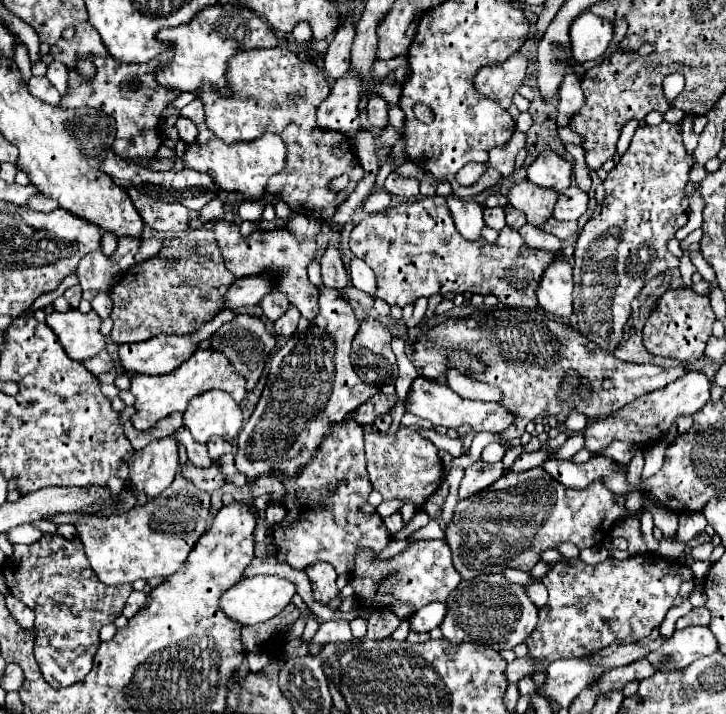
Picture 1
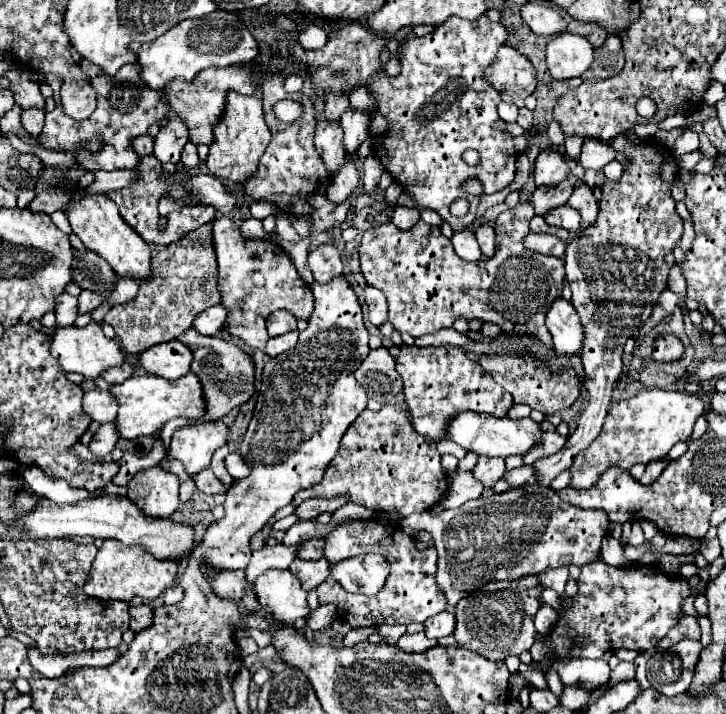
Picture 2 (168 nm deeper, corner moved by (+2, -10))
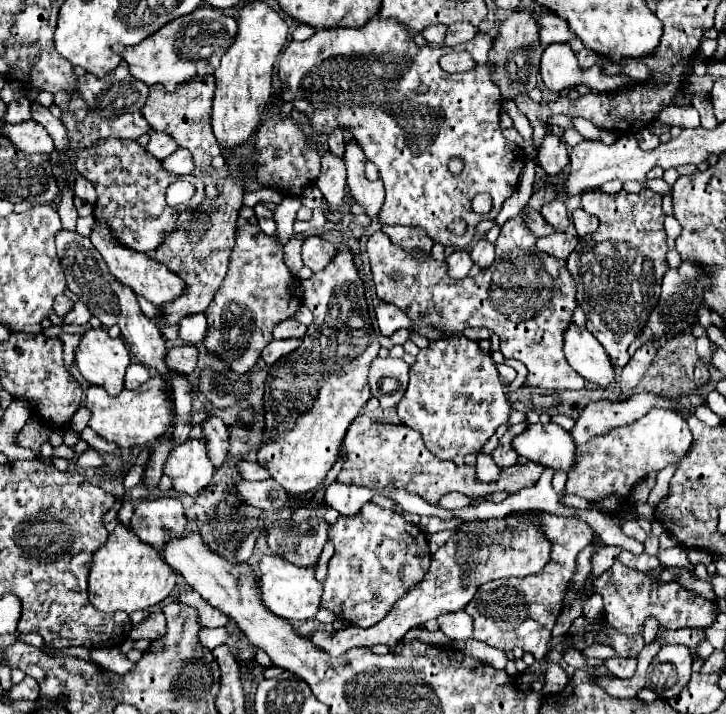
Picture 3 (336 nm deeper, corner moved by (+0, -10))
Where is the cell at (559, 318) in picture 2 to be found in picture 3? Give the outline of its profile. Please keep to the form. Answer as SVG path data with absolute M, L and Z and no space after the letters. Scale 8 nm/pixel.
M575 324L565 332L565 358L569 366L595 388L607 388L615 378L615 368L595 336Z

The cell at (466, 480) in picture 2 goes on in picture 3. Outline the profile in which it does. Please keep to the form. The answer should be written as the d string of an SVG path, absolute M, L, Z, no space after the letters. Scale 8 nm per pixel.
M477 454L477 480L479 482L493 482L495 478L499 478L499 468L497 468L497 464L493 462L493 458L489 456L489 454Z

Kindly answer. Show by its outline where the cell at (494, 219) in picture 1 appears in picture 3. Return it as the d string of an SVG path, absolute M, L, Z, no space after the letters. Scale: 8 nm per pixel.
M479 240L473 248L471 248L471 258L473 258L473 264L477 264L479 268L487 268L491 262L493 262L493 256L495 256L495 246L489 244L487 240Z

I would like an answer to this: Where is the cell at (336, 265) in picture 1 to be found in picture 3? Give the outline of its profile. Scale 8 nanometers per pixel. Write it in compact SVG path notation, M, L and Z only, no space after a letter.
M307 236L301 246L303 264L309 266L313 272L321 272L331 262L335 252L337 248L329 240L323 240L319 236Z

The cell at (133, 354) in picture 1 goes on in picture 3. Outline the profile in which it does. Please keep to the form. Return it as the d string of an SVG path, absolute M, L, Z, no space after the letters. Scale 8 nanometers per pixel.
M189 344L173 346L167 354L169 370L177 370L181 374L191 374L197 368L197 348Z

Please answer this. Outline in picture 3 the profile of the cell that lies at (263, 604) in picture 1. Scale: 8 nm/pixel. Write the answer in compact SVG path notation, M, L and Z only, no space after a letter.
M263 556L259 562L259 578L261 578L261 596L265 606L277 614L279 618L285 618L289 622L303 622L317 614L323 584L315 580L315 568L299 568L283 560L281 556Z

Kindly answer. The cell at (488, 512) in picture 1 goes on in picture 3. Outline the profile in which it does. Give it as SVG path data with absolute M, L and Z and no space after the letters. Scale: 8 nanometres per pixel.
M507 516L487 522L483 520L463 522L459 528L455 528L455 536L447 540L447 544L433 554L425 580L413 586L381 622L365 630L351 626L339 632L313 630L307 636L319 650L325 650L331 656L341 656L355 646L375 646L375 644L385 644L393 650L401 642L405 632L411 630L413 626L437 618L441 614L465 608L473 598L473 592L477 592L481 584L497 578L537 574L549 562L549 556L551 556L549 540L535 524L529 522L525 524L523 518Z

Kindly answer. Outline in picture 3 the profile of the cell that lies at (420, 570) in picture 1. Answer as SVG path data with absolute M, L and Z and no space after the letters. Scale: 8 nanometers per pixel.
M373 502L363 504L353 516L339 516L329 530L329 538L335 544L335 554L329 560L321 608L353 626L369 628L377 624L429 570L431 552L427 536L419 526L405 522L397 512Z

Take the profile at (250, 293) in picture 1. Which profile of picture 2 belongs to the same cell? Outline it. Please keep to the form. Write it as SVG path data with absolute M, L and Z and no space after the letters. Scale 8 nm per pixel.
M221 304L217 306L211 306L207 310L203 310L203 314L199 314L193 322L193 328L201 334L207 334L207 336L215 336L219 334L223 328L225 328L225 322L227 322L227 314L229 310Z

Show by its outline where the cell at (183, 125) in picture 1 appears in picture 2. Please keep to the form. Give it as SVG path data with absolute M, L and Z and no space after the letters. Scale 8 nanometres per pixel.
M187 142L183 152L181 152L181 164L185 168L193 168L199 164L199 156L197 156L197 146L192 142Z

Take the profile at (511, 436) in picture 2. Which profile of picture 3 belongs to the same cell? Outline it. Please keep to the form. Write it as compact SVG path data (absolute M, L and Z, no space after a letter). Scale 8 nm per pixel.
M531 424L523 434L513 438L519 456L553 470L569 472L577 464L577 446L567 430L549 424Z

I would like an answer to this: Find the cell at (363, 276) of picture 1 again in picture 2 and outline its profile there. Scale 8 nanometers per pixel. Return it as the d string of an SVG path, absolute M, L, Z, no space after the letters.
M365 286L365 302L369 308L369 320L373 326L379 326L387 320L387 300L385 294L379 288Z

